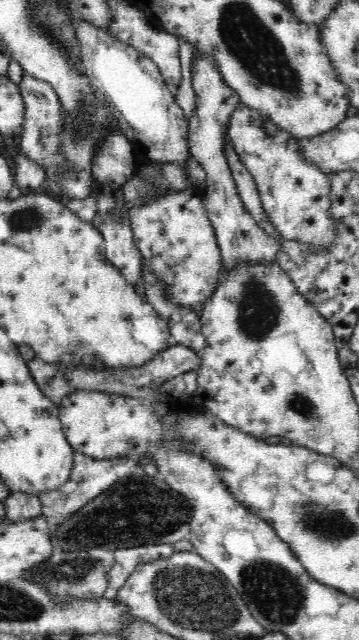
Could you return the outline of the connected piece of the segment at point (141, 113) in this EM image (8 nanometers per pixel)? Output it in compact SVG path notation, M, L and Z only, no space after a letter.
M82 17L75 24L75 37L81 43L80 66L82 71L90 79L93 89L103 96L103 100L109 105L109 109L119 121L120 130L132 142L135 152L143 153L150 161L171 162L186 168L187 161L191 157L188 145L189 121L184 117L182 108L179 108L173 99L157 65L145 56L145 53L121 43L121 40L111 37L106 30L95 27Z

